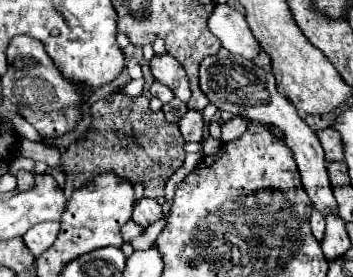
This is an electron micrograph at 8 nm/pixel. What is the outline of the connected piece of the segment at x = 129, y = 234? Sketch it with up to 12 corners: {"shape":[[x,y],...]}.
{"shape":[[126,222],[120,234],[126,242],[140,236],[144,228],[134,222]]}

